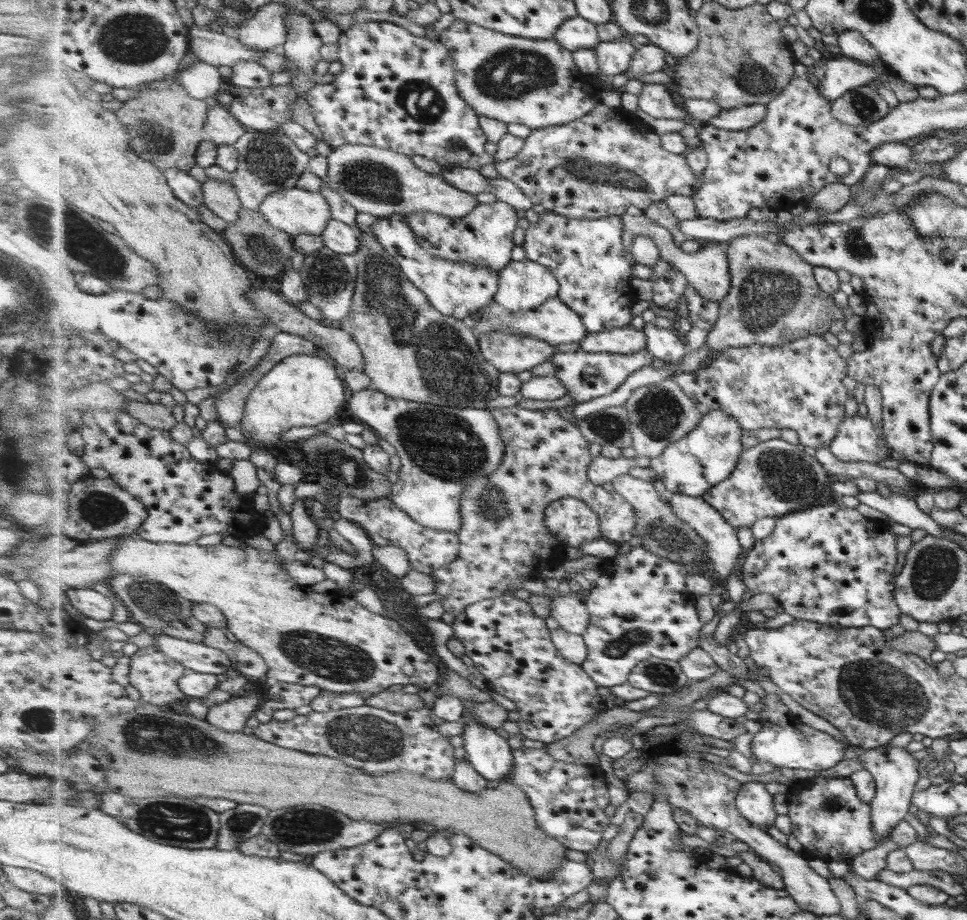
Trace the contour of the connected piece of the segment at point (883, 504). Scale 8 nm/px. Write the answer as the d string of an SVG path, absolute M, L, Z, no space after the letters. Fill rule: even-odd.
M859 492L855 499L861 504L866 504L881 514L885 514L888 520L903 524L907 528L925 530L935 538L944 538L942 530L934 523L934 520L924 512L921 512L913 499L905 495L891 492L887 497L879 496L875 492Z

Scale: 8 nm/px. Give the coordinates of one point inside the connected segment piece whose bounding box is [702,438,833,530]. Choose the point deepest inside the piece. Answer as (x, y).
(775, 478)

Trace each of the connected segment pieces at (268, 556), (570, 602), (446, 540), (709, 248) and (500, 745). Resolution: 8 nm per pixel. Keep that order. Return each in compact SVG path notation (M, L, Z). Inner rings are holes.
M129 535L123 537L117 537L120 544L117 545L117 551L111 555L111 564L114 569L114 574L117 575L129 575L129 576L146 576L147 578L153 579L166 587L169 587L175 594L192 600L194 603L209 603L218 606L223 614L227 617L228 626L230 632L237 638L237 640L244 642L249 645L249 648L256 650L268 664L269 672L266 678L269 681L279 682L291 682L292 684L301 684L304 686L317 686L323 691L331 691L333 693L369 693L372 696L377 695L381 692L391 690L393 688L400 688L405 685L415 685L424 690L429 690L431 687L436 685L435 682L439 680L441 672L439 672L439 666L431 660L431 656L419 648L419 644L407 634L405 629L397 623L394 619L389 617L383 617L379 614L369 612L367 608L363 608L361 604L358 604L352 597L341 595L341 594L321 594L321 592L315 592L310 586L305 587L305 594L303 594L303 586L300 585L291 575L287 572L284 567L284 561L277 555L275 551L267 553L265 550L237 546L225 546L225 544L218 543L214 546L199 546L195 543L189 544L177 544L173 542L151 542L145 540L139 536ZM405 666L414 666L414 670L417 674L405 674L403 668Z
M570 592L557 593L552 599L551 617L558 622L559 628L583 636L590 623L586 599L582 601Z
M347 496L337 506L337 515L367 532L372 544L377 547L396 546L407 554L410 567L419 572L431 574L439 568L447 567L460 555L460 537L451 531L427 528L399 508L390 497L363 500L361 497Z
M623 213L621 220L623 220L623 228L625 228L625 230L623 230L625 259L631 265L637 263L632 254L633 238L637 235L649 236L649 238L653 238L653 242L657 244L657 248L659 248L659 252L661 252L661 259L667 260L673 267L678 269L685 278L687 278L687 285L694 286L698 290L699 296L721 303L729 294L730 288L732 287L732 273L730 272L727 249L723 247L723 244L708 242L699 252L684 253L681 248L674 245L671 234L667 229L653 223L644 214L631 216Z
M473 701L465 702L467 709L463 719L465 720L464 747L467 751L468 761L475 770L484 776L491 785L501 785L501 780L514 767L514 751L509 747L506 734L481 724L469 709Z

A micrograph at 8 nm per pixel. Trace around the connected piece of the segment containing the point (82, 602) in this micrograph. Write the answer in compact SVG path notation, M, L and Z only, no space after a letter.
M68 587L68 600L83 616L99 621L111 620L115 614L115 606L111 598L90 588Z

